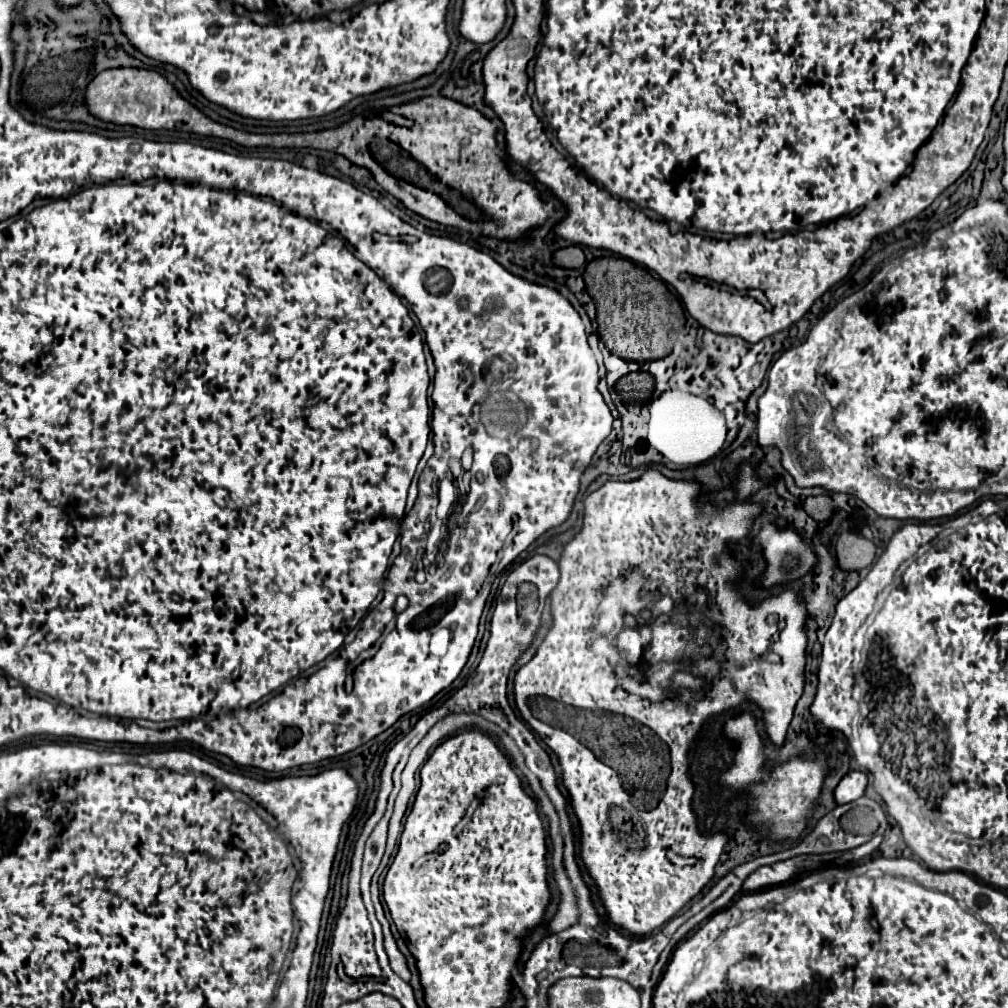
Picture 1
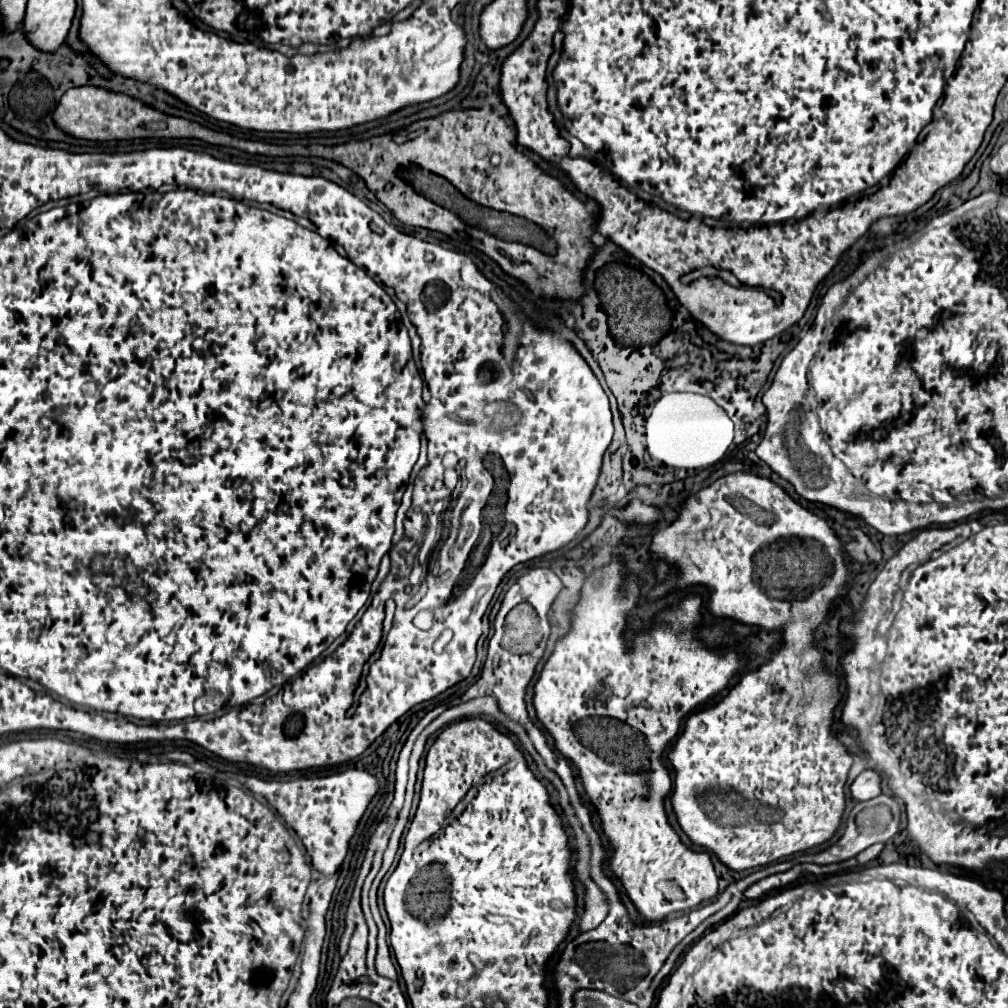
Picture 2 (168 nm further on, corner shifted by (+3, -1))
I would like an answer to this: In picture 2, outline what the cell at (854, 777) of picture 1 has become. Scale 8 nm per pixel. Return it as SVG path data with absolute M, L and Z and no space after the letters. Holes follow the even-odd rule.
M866 769L864 773L860 773L856 777L856 781L852 783L850 791L852 791L852 797L856 801L868 801L872 797L878 797L882 793L882 777L876 769Z

